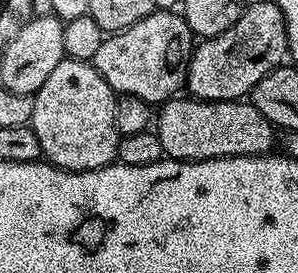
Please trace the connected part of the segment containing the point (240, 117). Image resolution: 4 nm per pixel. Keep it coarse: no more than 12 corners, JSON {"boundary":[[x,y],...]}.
{"boundary":[[177,96],[154,126],[169,158],[273,153],[251,101]]}

